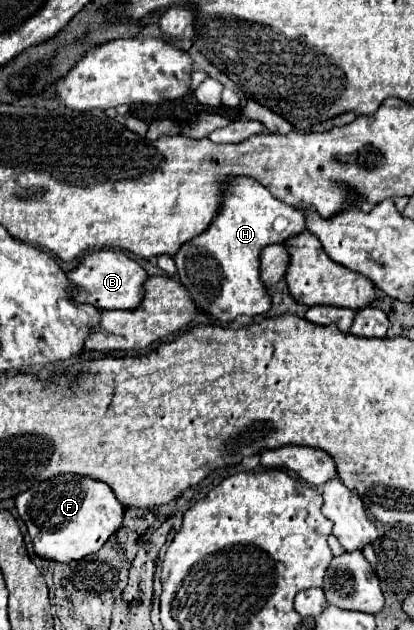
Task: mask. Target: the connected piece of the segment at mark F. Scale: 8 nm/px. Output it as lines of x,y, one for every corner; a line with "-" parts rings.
52,477
32,485
16,499
16,509
34,541
34,551
42,559
72,563
96,553
114,531
120,531
126,505
120,505
114,491
92,477

